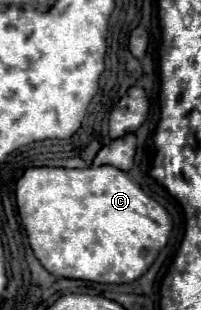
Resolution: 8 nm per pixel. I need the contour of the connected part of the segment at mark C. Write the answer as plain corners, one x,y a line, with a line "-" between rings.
112,165
86,169
32,167
16,183
16,205
34,255
56,277
92,283
132,283
154,263
172,231
168,211

